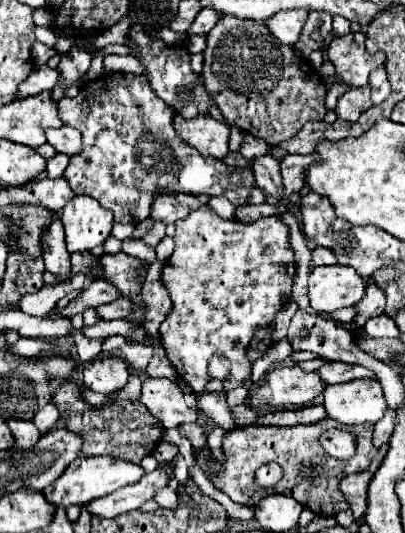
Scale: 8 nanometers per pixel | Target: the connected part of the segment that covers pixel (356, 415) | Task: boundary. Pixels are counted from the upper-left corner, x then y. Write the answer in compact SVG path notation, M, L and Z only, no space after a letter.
M367 378L329 384L323 392L323 406L329 418L349 426L377 422L387 410L379 382Z

